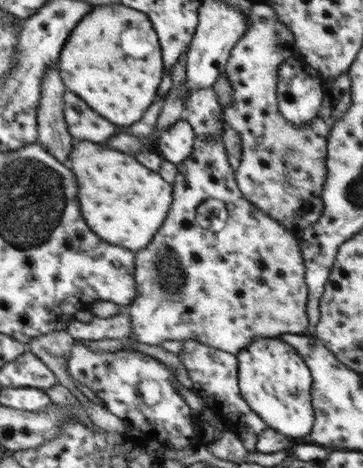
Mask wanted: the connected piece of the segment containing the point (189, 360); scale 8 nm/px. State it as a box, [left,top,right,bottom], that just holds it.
[178,340,268,435]

